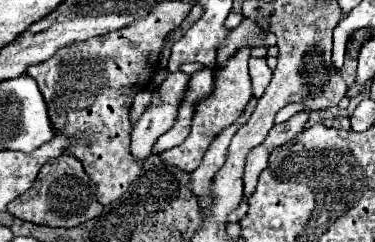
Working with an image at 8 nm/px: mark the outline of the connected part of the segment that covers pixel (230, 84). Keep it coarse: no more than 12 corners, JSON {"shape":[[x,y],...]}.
{"shape":[[250,48],[214,72],[190,136],[160,154],[186,172],[252,98]]}

